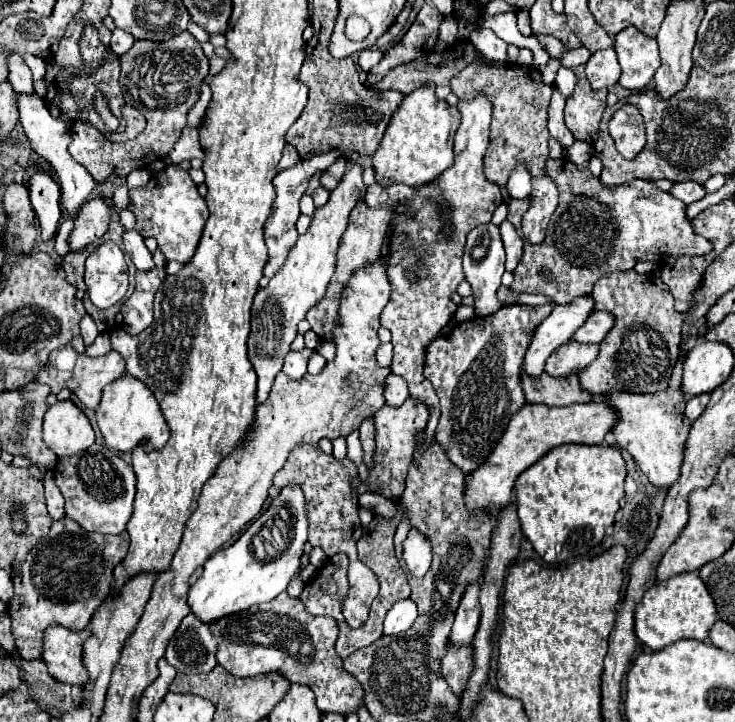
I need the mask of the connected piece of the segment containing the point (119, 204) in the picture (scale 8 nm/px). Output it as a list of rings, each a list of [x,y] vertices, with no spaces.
[[[121,184],[113,194],[113,204],[117,210],[127,210],[127,202],[129,202],[129,188]]]

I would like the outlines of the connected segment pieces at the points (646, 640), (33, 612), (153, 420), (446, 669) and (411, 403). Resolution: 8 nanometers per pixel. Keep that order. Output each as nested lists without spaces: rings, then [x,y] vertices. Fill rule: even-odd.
[[[697,572],[677,574],[665,582],[651,586],[635,610],[635,634],[651,650],[663,650],[683,638],[707,640],[709,630],[717,622],[717,608]]]
[[[67,516],[63,520],[53,522],[49,534],[41,538],[27,554],[27,560],[21,566],[21,576],[13,578],[15,594],[7,604],[7,612],[11,616],[11,632],[21,658],[41,660],[43,632],[49,628],[49,624],[59,624],[67,630],[83,630],[89,624],[99,604],[103,604],[103,600],[109,598],[113,586],[113,568],[127,556],[127,548],[129,548],[127,532],[121,532],[117,536],[85,532],[75,520]]]
[[[129,374],[103,388],[103,398],[97,406],[97,426],[105,438],[105,444],[115,452],[133,452],[139,444],[143,444],[147,452],[155,452],[159,448],[165,448],[171,436],[161,406],[151,390]]]
[[[447,644],[447,654],[443,656],[443,662],[441,662],[441,672],[455,696],[461,696],[461,692],[465,690],[467,678],[473,670],[471,652],[473,652],[471,648],[455,648]]]
[[[407,398],[405,404],[399,406],[399,408],[393,408],[393,406],[385,404],[383,408],[379,408],[375,412],[377,450],[375,450],[375,458],[373,458],[375,466],[369,472],[369,490],[371,492],[383,494],[391,500],[399,500],[399,496],[403,494],[407,470],[409,470],[413,452],[415,452],[417,434],[427,428],[427,420],[429,420],[429,410],[417,398]]]

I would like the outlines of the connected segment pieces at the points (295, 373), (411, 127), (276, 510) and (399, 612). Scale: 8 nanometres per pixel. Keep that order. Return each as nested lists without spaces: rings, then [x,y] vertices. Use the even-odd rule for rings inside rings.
[[[305,348],[301,352],[289,352],[285,356],[285,364],[283,364],[283,372],[293,378],[293,380],[299,380],[307,374],[307,360],[315,354],[317,350],[311,350],[311,348]]]
[[[423,84],[417,92],[405,96],[399,110],[393,114],[379,150],[373,156],[375,178],[381,186],[407,184],[423,186],[439,178],[453,162],[453,134],[459,126],[459,110],[435,96],[433,84]]]
[[[297,486],[281,488],[281,492],[271,500],[271,506],[267,508],[267,512],[261,514],[235,544],[215,552],[205,562],[203,576],[189,590],[191,612],[199,620],[209,624],[221,616],[247,610],[253,604],[271,602],[275,596],[287,590],[293,578],[299,578],[303,584],[311,582],[317,568],[311,564],[301,566],[303,544],[307,542],[307,530],[309,530],[309,524],[307,524],[303,490],[297,490]],[[257,534],[263,534],[263,540],[265,540],[265,548],[267,548],[265,560],[259,560],[251,550],[251,542]]]
[[[409,598],[399,600],[399,602],[395,602],[395,606],[385,616],[383,634],[401,634],[413,626],[415,618],[417,618],[415,602],[411,602]]]

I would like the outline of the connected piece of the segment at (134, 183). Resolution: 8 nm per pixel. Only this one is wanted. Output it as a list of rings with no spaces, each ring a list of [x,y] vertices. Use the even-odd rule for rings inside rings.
[[[139,168],[139,170],[133,170],[129,176],[127,176],[127,186],[129,188],[143,188],[147,186],[147,180],[149,180],[149,172],[145,168]]]

